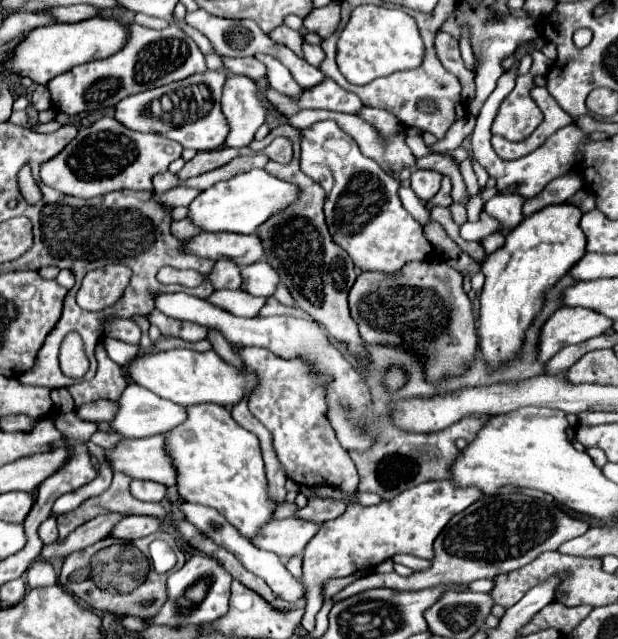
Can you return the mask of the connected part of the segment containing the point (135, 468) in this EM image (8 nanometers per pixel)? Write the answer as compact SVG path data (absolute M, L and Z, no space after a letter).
M164 436L120 440L106 452L106 460L112 470L124 472L130 478L174 486L174 466L164 452Z

